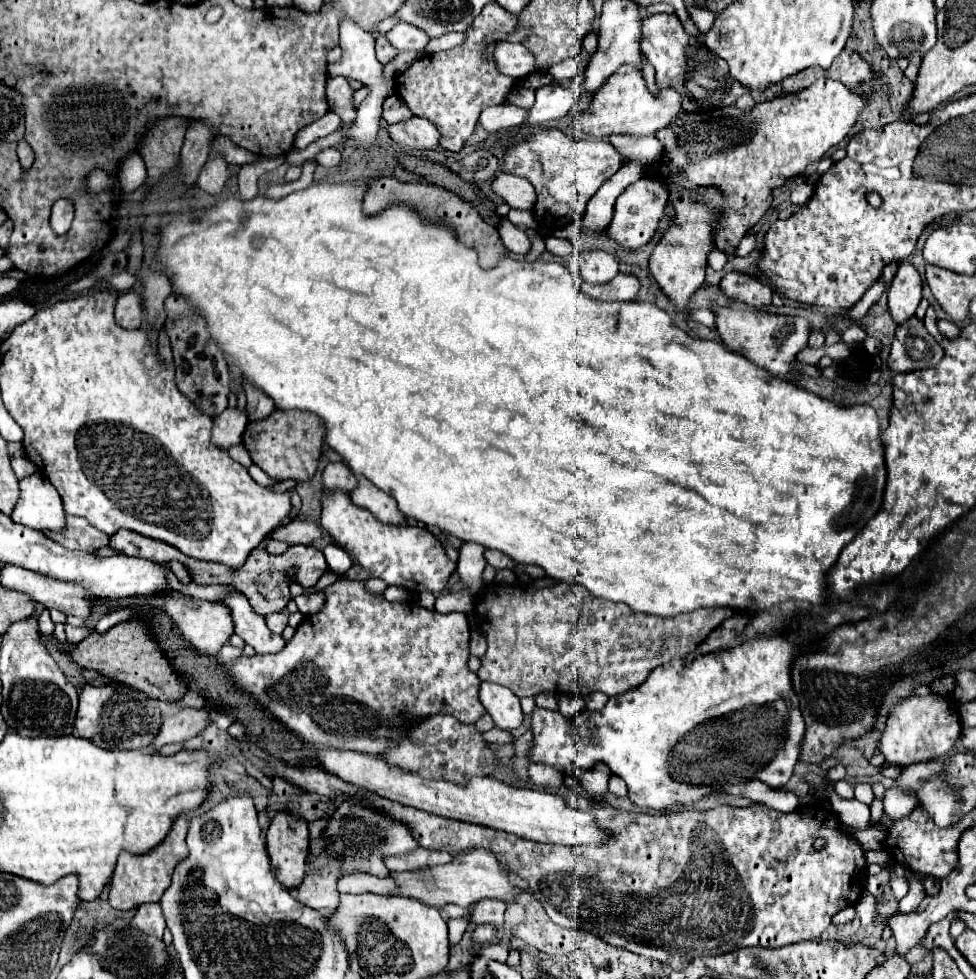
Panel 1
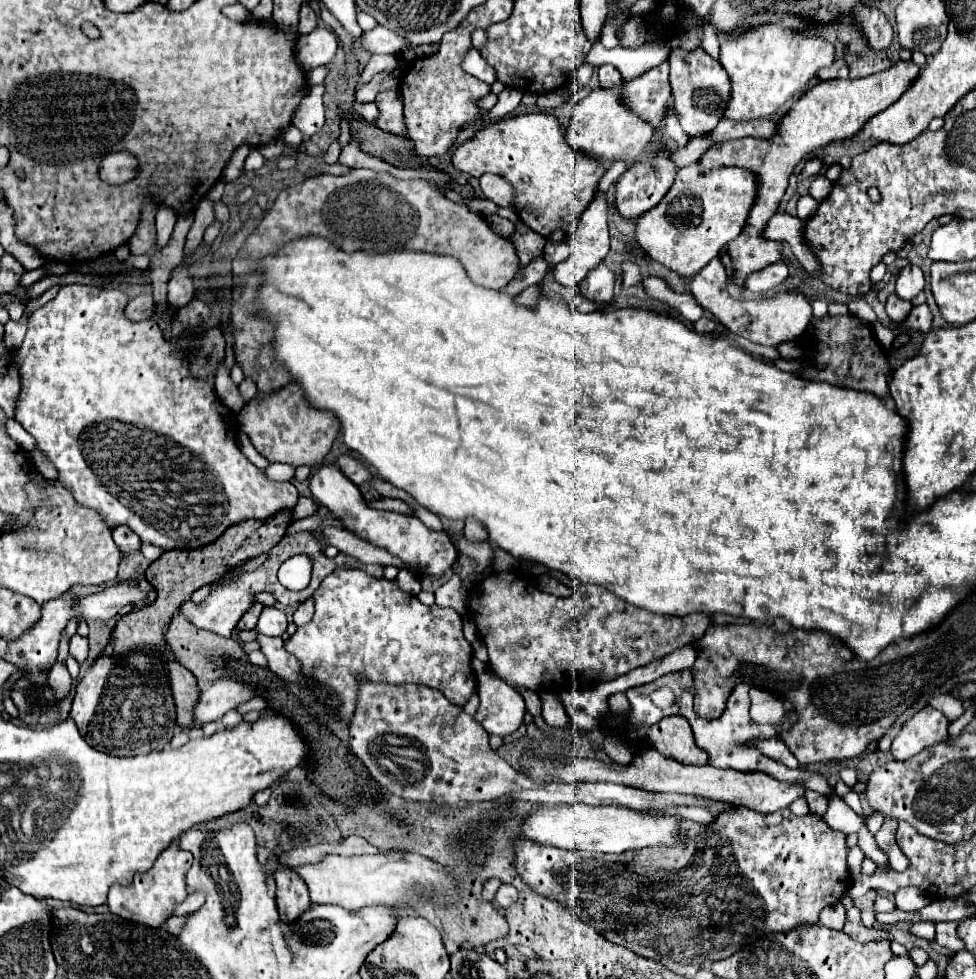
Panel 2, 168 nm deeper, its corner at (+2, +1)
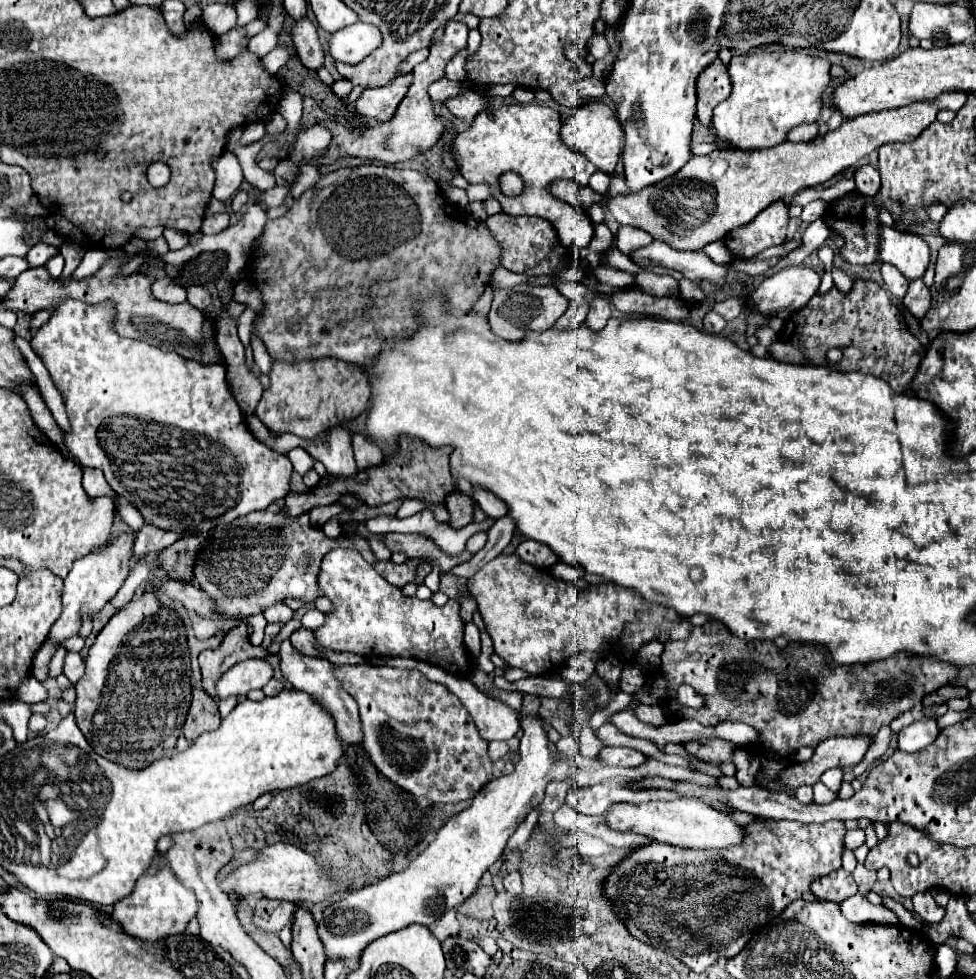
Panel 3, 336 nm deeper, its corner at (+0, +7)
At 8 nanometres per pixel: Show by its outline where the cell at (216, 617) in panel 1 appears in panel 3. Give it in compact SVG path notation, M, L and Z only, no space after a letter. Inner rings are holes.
M279 501L261 513L247 513L245 517L237 517L233 523L215 525L207 537L207 543L195 557L193 571L199 587L215 599L217 611L221 611L225 617L245 619L249 615L263 613L273 603L285 601L289 597L309 603L321 597L323 593L317 583L319 565L321 559L335 547L357 549L365 561L371 563L377 573L395 587L413 583L417 567L421 565L421 561L413 559L407 559L401 565L395 565L393 561L377 561L365 537L345 537L345 533L341 533L337 539L329 539L319 527L311 525L307 513L295 519L285 517L285 503ZM301 555L309 557L307 567L297 567L297 557Z

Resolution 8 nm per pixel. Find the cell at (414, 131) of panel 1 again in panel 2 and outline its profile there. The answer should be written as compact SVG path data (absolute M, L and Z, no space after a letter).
M398 87L377 95L375 103L377 103L379 111L381 111L381 117L377 119L379 129L383 129L387 133L406 136L407 128L404 123L402 100Z

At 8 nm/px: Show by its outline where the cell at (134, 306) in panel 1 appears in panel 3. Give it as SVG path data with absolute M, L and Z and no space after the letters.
M159 277L153 283L153 295L165 303L183 303L187 301L187 291L177 285L171 277Z

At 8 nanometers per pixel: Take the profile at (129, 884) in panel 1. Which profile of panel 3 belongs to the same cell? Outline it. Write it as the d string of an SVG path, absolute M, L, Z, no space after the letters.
M163 867L157 873L149 871L143 873L133 893L115 903L111 917L125 929L125 933L131 933L131 937L157 943L163 941L163 937L167 935L183 933L195 915L197 915L195 895L185 885L181 885L181 881L175 877L175 873L169 867Z

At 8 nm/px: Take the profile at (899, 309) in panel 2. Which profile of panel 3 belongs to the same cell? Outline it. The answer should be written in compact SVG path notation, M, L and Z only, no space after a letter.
M881 263L881 275L883 275L883 281L885 281L887 289L891 291L891 295L895 295L897 299L903 299L903 295L907 293L907 287L909 287L909 281L903 277L903 273L899 273L889 263Z

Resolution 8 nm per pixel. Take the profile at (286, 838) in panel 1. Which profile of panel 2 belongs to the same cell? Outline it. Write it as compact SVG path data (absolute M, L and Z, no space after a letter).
M281 863L275 869L275 883L277 883L275 899L277 899L281 919L295 921L305 909L309 909L311 899L309 899L307 885L303 885L303 879L295 873L293 867Z

